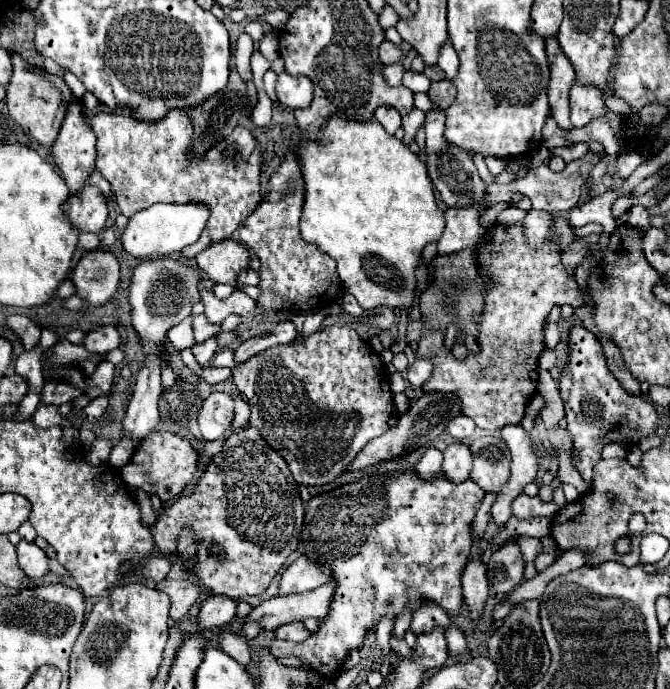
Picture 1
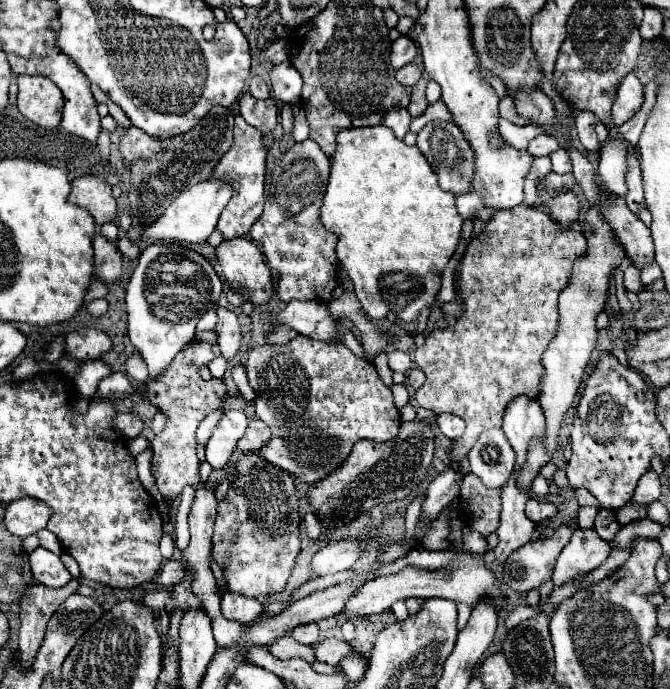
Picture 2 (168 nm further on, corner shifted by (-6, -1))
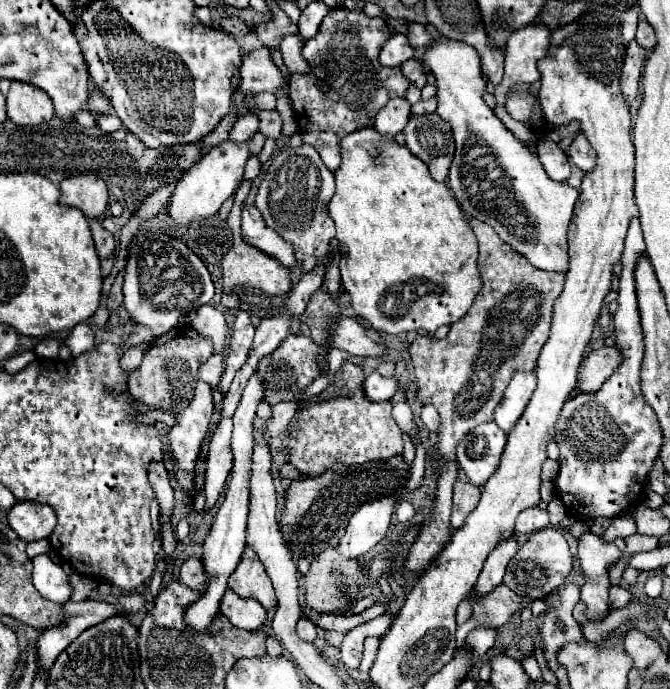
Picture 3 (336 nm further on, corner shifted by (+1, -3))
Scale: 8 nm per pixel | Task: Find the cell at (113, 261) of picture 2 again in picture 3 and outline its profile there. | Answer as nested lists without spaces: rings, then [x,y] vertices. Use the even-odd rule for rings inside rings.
[[[90,220],[90,228],[92,228],[92,236],[96,242],[96,252],[100,258],[110,256],[116,250],[116,240],[114,236],[102,226],[100,220]]]

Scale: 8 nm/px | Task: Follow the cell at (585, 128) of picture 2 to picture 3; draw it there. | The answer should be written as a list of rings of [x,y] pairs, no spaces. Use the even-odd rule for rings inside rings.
[[[580,134],[574,138],[570,150],[568,150],[570,160],[582,170],[582,172],[592,172],[596,168],[596,152],[594,148],[588,144],[588,140],[584,140]]]

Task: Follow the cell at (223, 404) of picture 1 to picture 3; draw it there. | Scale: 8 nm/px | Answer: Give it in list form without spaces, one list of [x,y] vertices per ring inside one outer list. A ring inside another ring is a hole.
[[[224,418],[218,422],[218,428],[212,434],[210,448],[208,448],[208,470],[206,470],[206,484],[204,484],[204,494],[206,494],[206,506],[204,510],[212,510],[214,504],[218,502],[222,490],[226,488],[226,480],[232,472],[232,420]]]

